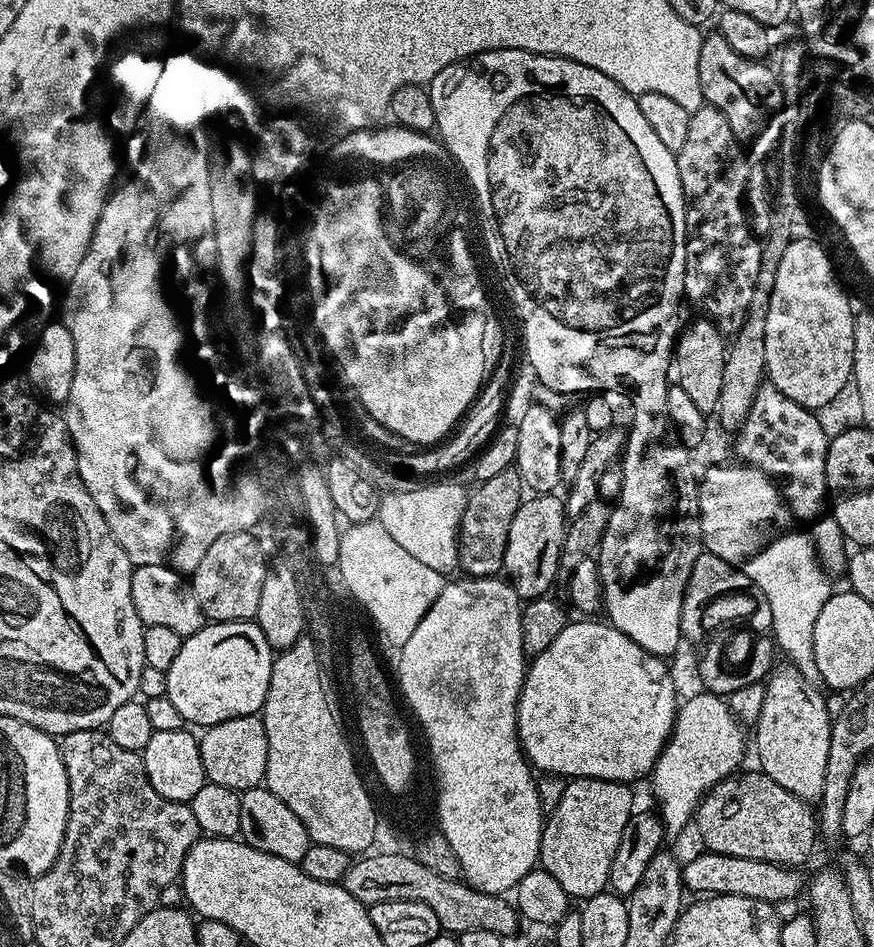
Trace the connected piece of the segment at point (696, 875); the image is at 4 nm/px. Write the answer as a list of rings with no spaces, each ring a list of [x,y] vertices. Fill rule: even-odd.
[[[707,850],[693,860],[684,860],[682,873],[684,886],[692,894],[711,894],[713,896],[729,896],[738,894],[746,898],[758,898],[767,904],[783,905],[783,900],[792,900],[803,893],[806,888],[806,876],[801,869],[787,864],[775,864],[754,858],[738,858]]]

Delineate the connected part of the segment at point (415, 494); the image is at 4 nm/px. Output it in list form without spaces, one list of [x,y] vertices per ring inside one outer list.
[[[424,484],[405,492],[392,492],[380,501],[378,521],[399,546],[423,565],[443,574],[457,571],[460,559],[458,537],[460,519],[468,501],[468,492],[460,484]]]

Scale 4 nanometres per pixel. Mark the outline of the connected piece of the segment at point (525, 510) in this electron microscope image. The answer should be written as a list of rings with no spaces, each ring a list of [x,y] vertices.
[[[556,494],[529,495],[521,503],[518,514],[514,514],[514,522],[510,522],[510,538],[506,542],[502,572],[510,581],[512,589],[520,595],[521,601],[536,600],[553,591],[552,583],[558,580],[560,570],[565,527],[564,501]]]

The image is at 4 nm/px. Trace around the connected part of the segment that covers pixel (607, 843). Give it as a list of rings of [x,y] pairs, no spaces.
[[[572,778],[568,780],[566,790],[562,794],[562,802],[558,802],[555,810],[547,813],[544,833],[540,839],[538,864],[550,874],[550,878],[558,881],[558,886],[562,886],[562,890],[566,890],[570,898],[597,896],[608,888],[610,866],[614,862],[614,854],[618,854],[618,842],[622,842],[622,830],[626,830],[626,822],[634,811],[632,790],[629,785],[619,784],[613,780]]]

